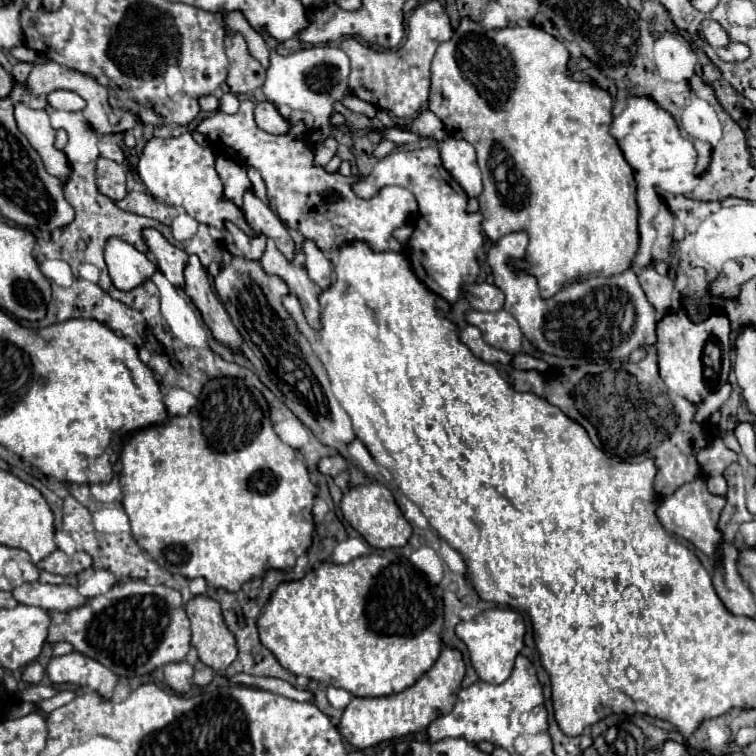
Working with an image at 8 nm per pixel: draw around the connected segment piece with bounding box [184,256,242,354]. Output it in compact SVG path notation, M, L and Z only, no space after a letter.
M190 256L188 266L184 270L184 276L186 276L184 292L190 296L190 300L200 310L202 320L210 328L216 342L228 346L236 354L242 354L242 336L234 328L222 302L212 292L210 282L208 282L208 272L202 268L198 256Z

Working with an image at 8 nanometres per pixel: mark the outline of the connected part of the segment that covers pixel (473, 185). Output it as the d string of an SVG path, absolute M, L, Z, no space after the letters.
M446 138L440 144L440 156L444 168L452 172L454 180L464 188L470 198L480 196L482 192L482 176L476 164L476 152L470 142L458 138Z

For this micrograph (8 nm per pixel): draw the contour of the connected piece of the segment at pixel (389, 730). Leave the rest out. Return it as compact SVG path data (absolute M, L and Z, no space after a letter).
M444 648L440 652L440 658L434 662L434 666L414 686L406 688L404 692L382 696L382 698L352 698L352 702L344 708L344 714L338 724L338 732L356 750L376 746L384 740L394 740L394 738L422 732L428 728L432 720L448 714L454 708L462 678L464 678L462 654L458 650Z

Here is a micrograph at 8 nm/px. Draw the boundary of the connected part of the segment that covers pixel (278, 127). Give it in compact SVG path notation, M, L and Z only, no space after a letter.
M258 102L256 104L256 124L260 130L268 134L288 134L290 124L280 116L272 102Z

